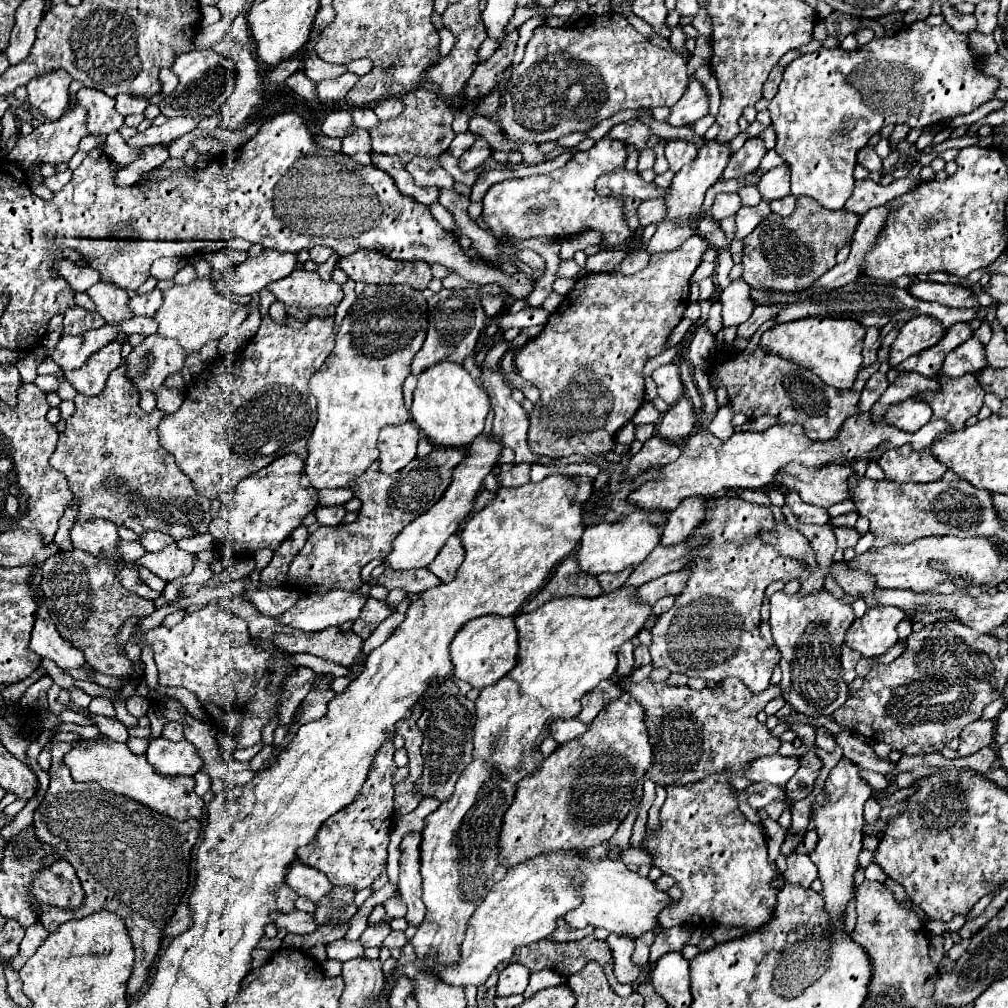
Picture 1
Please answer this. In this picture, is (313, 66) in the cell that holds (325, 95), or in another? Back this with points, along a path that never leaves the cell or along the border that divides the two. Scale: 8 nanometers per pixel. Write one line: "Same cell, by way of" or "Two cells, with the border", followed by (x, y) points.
Two cells, with the border (316, 83), (322, 82), (323, 80), (338, 78), (341, 74), (344, 74), (348, 69)

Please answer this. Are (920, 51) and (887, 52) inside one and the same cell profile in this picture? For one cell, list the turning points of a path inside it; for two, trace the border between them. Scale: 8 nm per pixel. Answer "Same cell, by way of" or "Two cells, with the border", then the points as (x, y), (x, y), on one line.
Same cell, by way of (892, 53)

